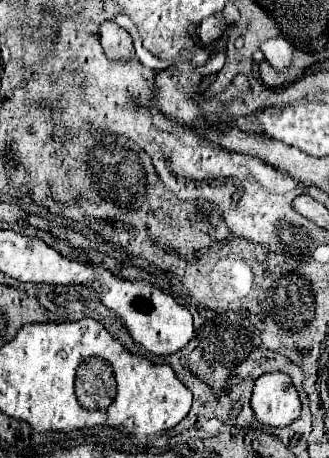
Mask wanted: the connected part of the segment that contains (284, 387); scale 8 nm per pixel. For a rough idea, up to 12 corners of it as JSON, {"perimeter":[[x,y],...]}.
{"perimeter":[[284,372],[260,376],[252,408],[264,426],[288,426],[300,396]]}

